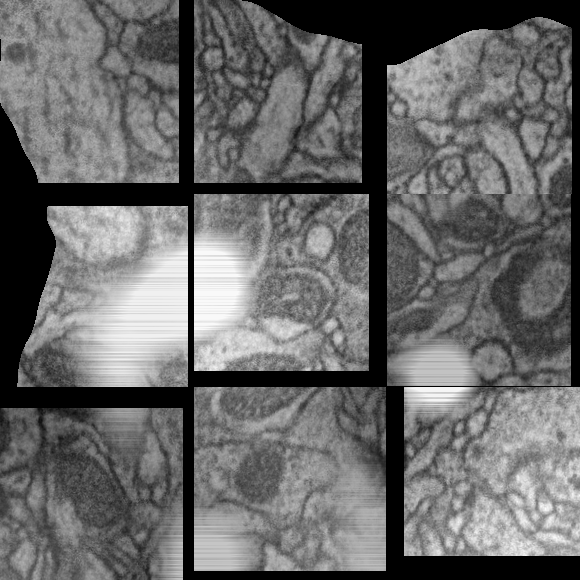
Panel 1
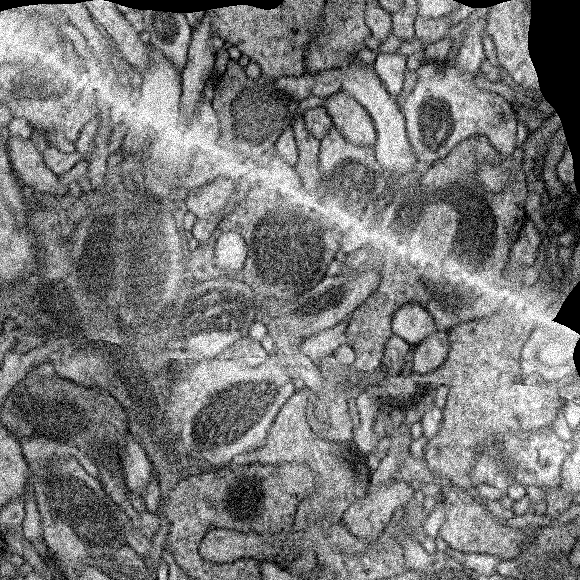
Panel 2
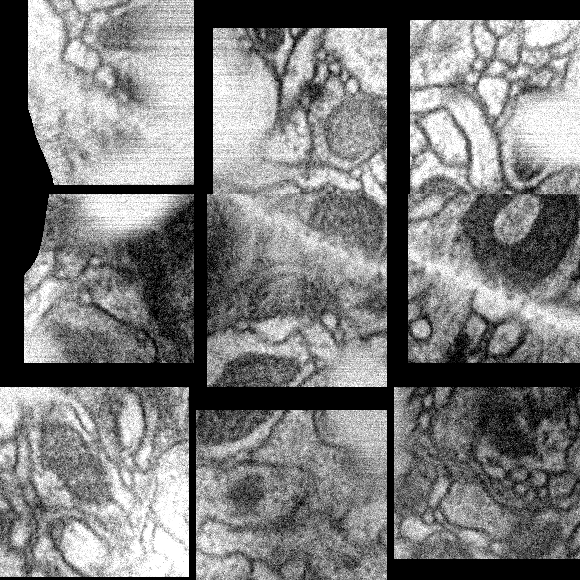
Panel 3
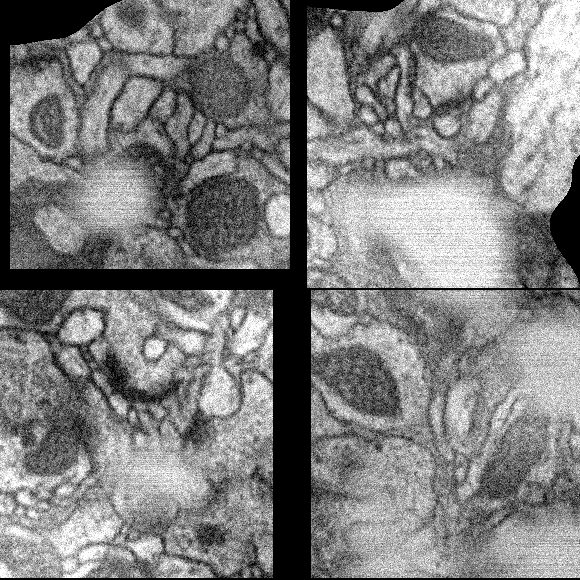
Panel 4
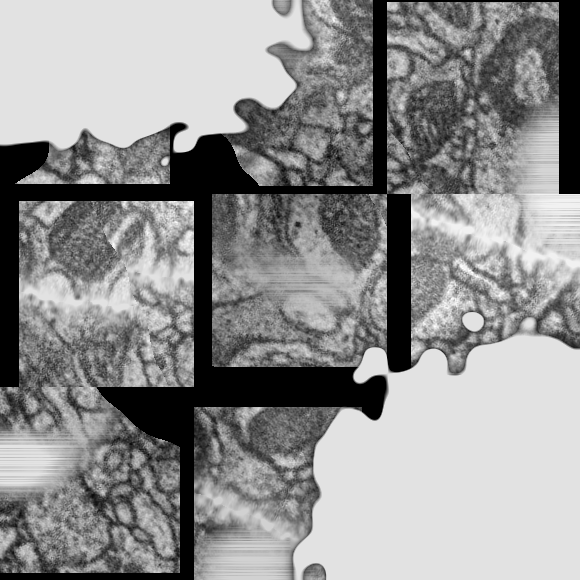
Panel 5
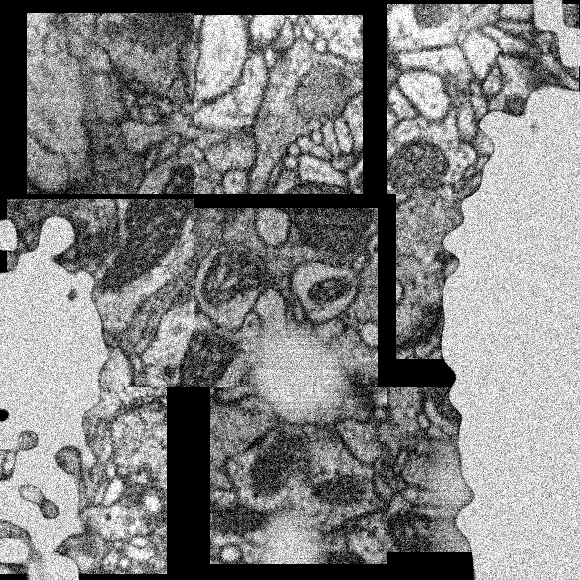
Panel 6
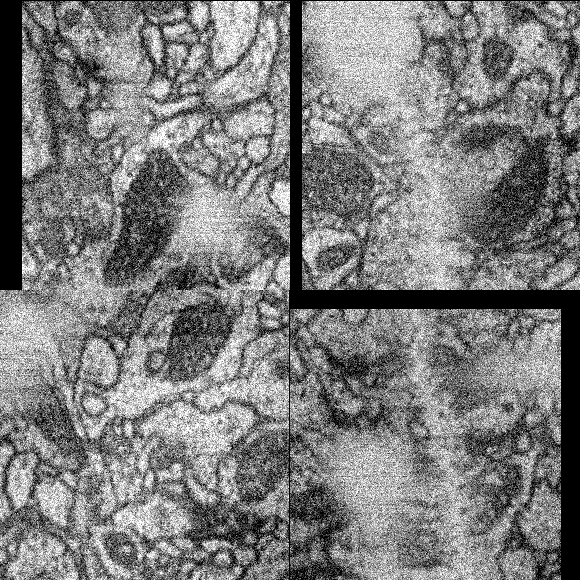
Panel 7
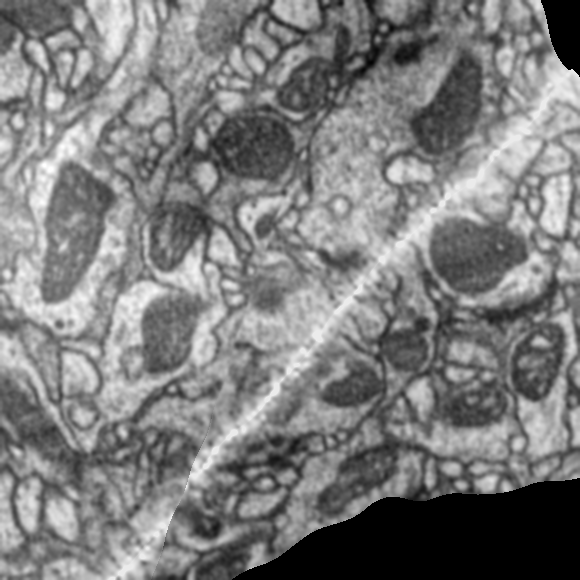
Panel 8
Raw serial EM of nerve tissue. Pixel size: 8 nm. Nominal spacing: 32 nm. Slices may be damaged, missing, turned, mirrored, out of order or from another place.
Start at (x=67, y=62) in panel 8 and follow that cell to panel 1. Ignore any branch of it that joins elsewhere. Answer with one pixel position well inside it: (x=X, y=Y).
(x=224, y=90)

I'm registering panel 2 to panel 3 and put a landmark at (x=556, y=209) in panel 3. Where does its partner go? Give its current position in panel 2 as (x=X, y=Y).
(x=473, y=221)

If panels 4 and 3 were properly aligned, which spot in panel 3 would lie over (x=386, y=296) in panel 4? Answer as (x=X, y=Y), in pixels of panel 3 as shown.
(x=218, y=303)

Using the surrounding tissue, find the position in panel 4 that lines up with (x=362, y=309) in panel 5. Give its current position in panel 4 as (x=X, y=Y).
(x=431, y=441)

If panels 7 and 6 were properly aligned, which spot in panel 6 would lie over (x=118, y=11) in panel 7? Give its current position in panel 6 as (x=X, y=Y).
(x=158, y=26)

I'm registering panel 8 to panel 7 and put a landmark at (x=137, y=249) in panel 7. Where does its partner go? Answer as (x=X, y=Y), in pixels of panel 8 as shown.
(x=68, y=260)

